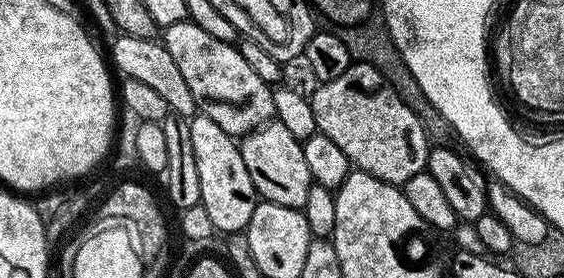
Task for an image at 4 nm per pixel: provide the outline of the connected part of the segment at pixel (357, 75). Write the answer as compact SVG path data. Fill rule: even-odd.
M351 63L344 75L321 82L317 88L309 98L318 132L344 151L355 170L368 172L399 187L405 186L412 175L425 170L432 148L426 128L376 67Z

